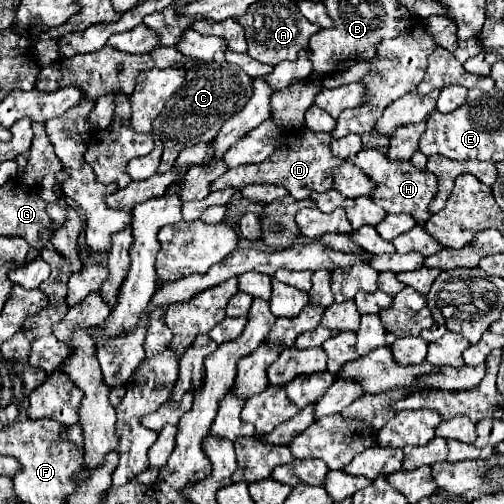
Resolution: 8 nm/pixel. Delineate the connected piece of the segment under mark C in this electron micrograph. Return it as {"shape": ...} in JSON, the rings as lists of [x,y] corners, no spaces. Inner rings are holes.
{"shape":[[[191,62],[185,66],[185,80],[181,88],[167,100],[167,106],[153,122],[153,132],[163,142],[163,160],[159,172],[173,168],[179,150],[193,146],[195,142],[207,142],[217,136],[223,122],[243,110],[247,98],[251,96],[251,78],[239,70],[239,66],[229,62]]]}

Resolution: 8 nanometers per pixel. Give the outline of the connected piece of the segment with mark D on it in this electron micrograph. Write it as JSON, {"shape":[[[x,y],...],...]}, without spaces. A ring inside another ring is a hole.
{"shape":[[[301,128],[293,134],[293,150],[275,150],[265,162],[261,164],[245,164],[245,166],[237,166],[227,170],[227,174],[223,174],[221,178],[217,178],[211,186],[211,190],[223,190],[223,188],[243,188],[247,184],[277,184],[277,186],[285,186],[287,192],[295,198],[295,200],[303,200],[309,198],[313,192],[325,192],[331,190],[331,170],[335,166],[341,166],[343,160],[331,154],[329,148],[331,142],[331,134],[329,132],[315,132],[309,128]]]}

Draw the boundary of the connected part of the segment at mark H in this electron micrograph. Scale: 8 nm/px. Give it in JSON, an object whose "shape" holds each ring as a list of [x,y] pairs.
{"shape":[[[361,150],[351,158],[375,184],[373,198],[375,202],[391,202],[391,212],[393,214],[411,214],[417,218],[417,222],[427,222],[431,218],[429,204],[437,194],[437,176],[429,170],[419,170],[413,166],[411,160],[401,162],[401,160],[389,160],[383,152],[379,150]]]}

